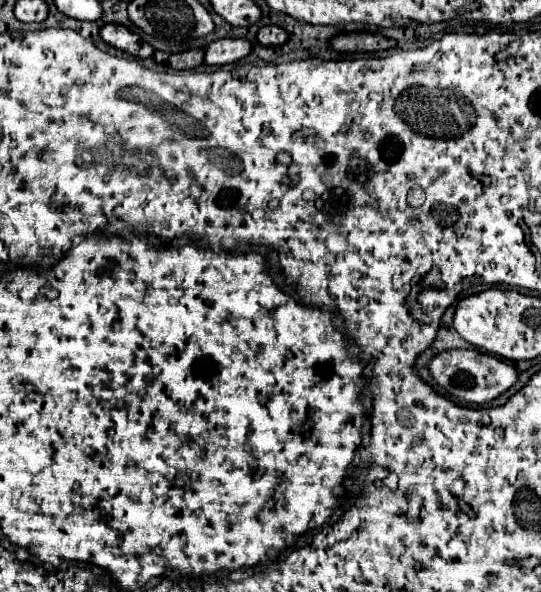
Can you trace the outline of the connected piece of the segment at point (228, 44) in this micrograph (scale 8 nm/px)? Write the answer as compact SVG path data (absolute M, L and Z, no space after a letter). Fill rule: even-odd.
M220 38L220 40L214 40L206 48L204 64L226 66L226 64L242 60L250 52L252 52L252 42L248 42L246 38Z

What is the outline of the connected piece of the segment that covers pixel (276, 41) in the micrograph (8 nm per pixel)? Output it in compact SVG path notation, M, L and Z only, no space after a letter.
M262 26L256 38L262 46L282 46L288 40L288 32L280 26Z

